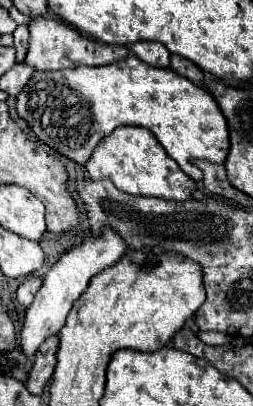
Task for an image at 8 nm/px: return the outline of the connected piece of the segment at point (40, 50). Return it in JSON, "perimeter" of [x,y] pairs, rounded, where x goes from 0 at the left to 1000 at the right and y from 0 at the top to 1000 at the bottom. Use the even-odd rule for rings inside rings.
{"perimeter":[[[178,39],[130,44],[115,59],[115,128],[99,143],[99,158],[138,163],[138,172],[202,177],[202,172],[257,172],[257,167],[304,167],[304,163],[415,163],[447,158],[470,143],[494,143],[510,133],[502,113],[431,113],[407,103],[383,103],[368,94],[344,94],[312,84],[273,54],[202,49]]]}

